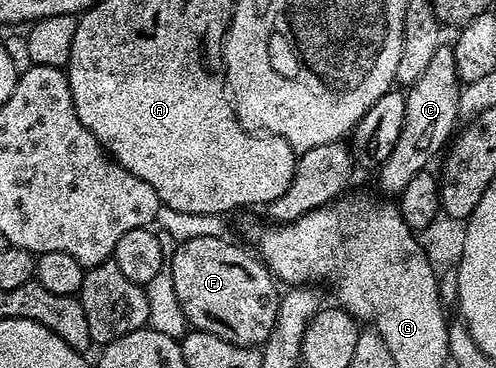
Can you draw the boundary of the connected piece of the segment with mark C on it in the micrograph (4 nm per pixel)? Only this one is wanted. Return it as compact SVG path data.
M449 44L438 46L436 55L428 62L424 75L416 79L414 85L405 90L406 107L404 109L404 127L400 131L400 139L392 147L388 159L382 162L378 173L378 185L383 189L383 194L400 195L408 183L418 173L427 168L426 165L434 156L441 154L447 148L448 142L455 136L456 126L460 118L460 91L463 82L458 79L454 50Z

